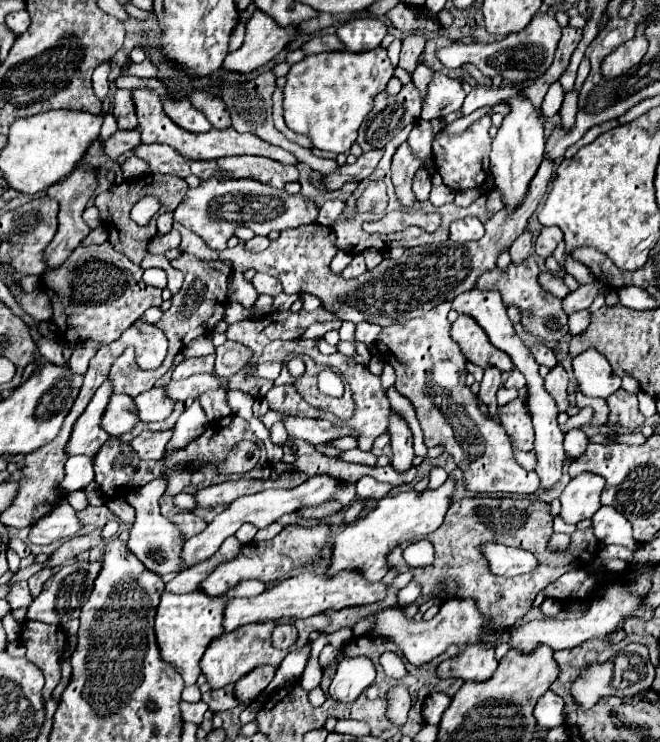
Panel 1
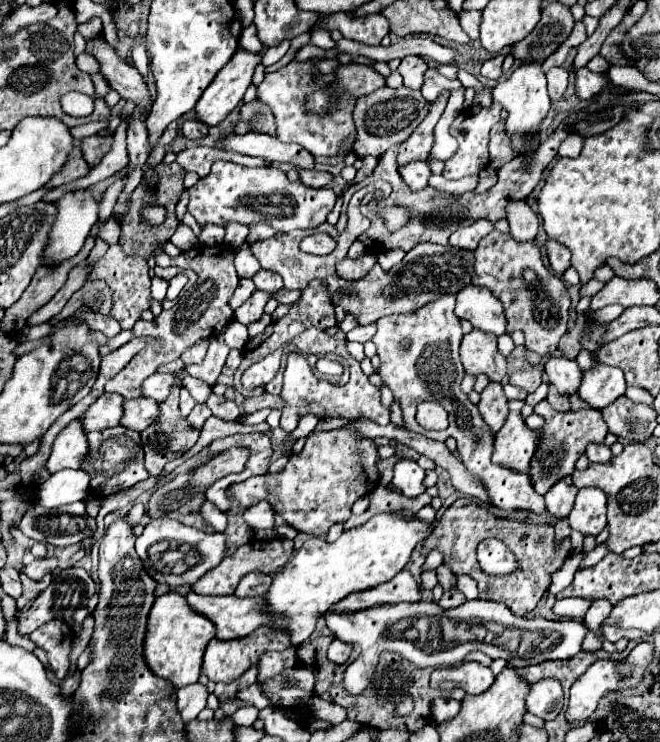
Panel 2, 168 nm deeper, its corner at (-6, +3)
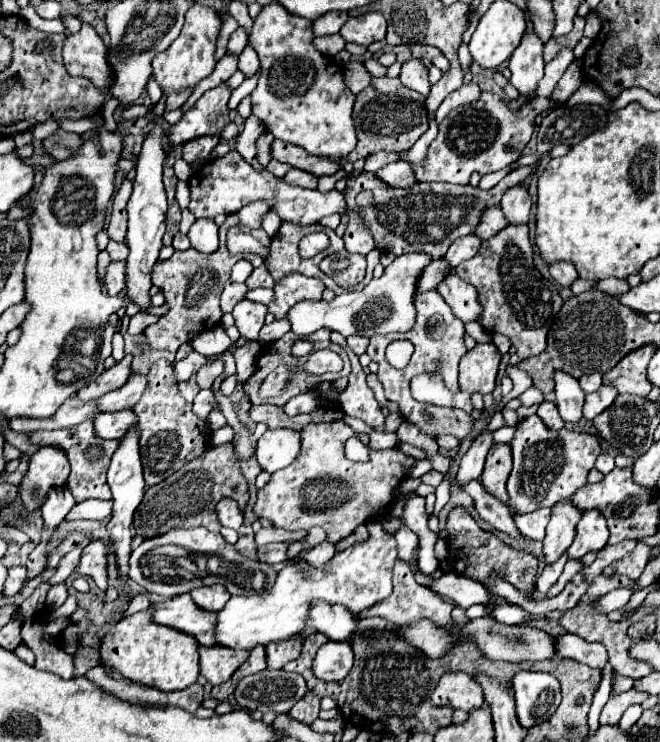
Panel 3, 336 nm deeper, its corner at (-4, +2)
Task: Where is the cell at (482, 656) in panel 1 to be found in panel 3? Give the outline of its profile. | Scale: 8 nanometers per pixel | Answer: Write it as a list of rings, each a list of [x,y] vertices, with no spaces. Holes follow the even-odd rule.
[[[446,673],[430,699],[434,707],[450,705],[462,711],[476,711],[484,703],[480,685],[466,673]]]

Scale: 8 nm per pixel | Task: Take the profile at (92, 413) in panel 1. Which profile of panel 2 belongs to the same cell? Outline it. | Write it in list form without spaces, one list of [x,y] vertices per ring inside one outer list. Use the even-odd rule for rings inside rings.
[[[78,418],[58,434],[56,442],[52,444],[52,454],[48,458],[46,468],[50,474],[62,468],[80,468],[88,458],[88,452],[88,436],[84,426],[80,426]]]

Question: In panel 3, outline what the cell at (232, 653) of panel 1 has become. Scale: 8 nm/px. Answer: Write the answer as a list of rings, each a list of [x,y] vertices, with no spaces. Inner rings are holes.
[[[198,647],[200,653],[200,675],[212,685],[222,685],[232,673],[248,659],[246,651],[230,651],[228,647]]]

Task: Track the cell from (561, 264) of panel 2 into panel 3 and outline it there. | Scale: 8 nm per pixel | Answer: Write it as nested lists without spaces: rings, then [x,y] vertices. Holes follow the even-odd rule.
[[[558,261],[558,263],[552,263],[550,265],[550,275],[554,277],[554,281],[560,285],[560,287],[570,287],[576,279],[578,279],[578,273],[576,273],[576,267],[568,261]]]

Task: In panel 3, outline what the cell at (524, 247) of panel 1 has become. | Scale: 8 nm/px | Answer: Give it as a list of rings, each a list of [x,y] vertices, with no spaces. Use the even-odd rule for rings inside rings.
[[[524,185],[518,187],[510,187],[504,197],[502,197],[502,211],[506,215],[506,219],[512,225],[520,225],[520,223],[528,223],[528,215],[530,215],[530,195],[526,191]]]

